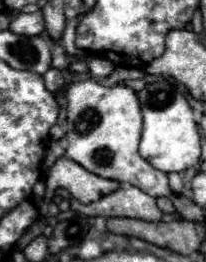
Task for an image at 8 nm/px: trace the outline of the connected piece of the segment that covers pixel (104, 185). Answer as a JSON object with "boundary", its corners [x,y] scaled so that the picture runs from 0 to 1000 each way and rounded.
{"boundary":[[[296,599],[267,615],[228,676],[228,721],[267,729],[277,714],[325,721],[393,775],[451,775],[481,767],[500,744],[568,729],[578,698],[471,676],[422,645],[403,645],[393,630],[374,630],[364,615]]]}

